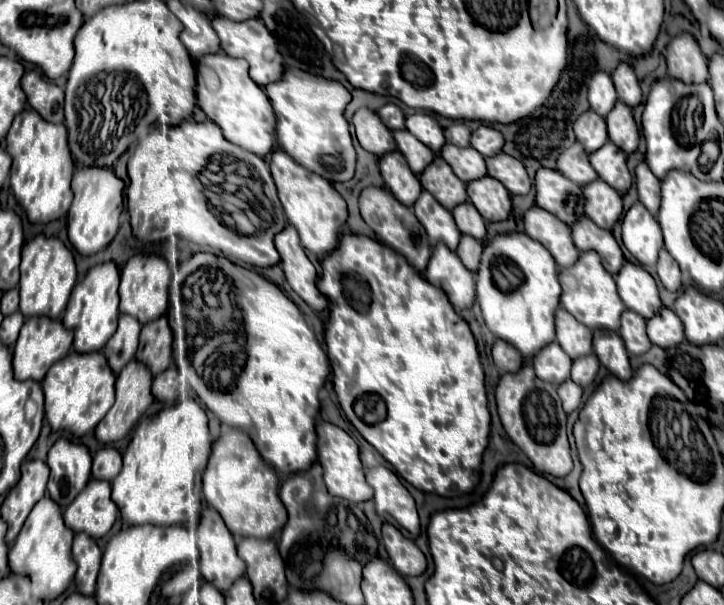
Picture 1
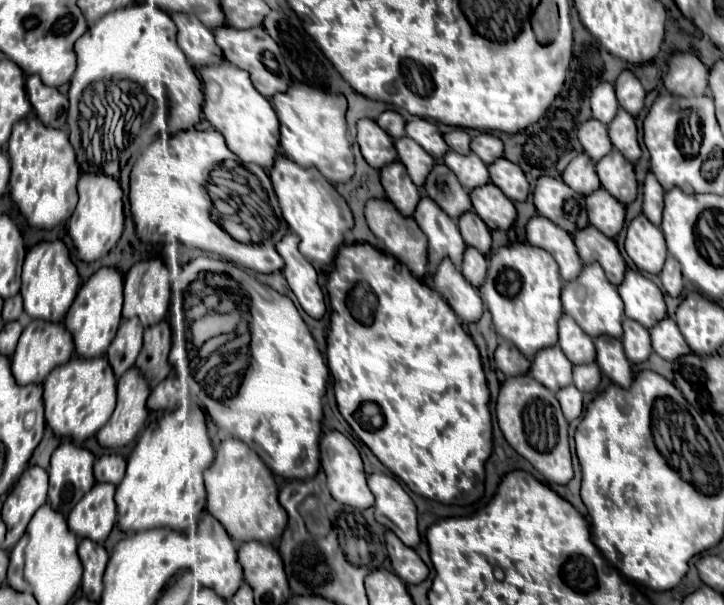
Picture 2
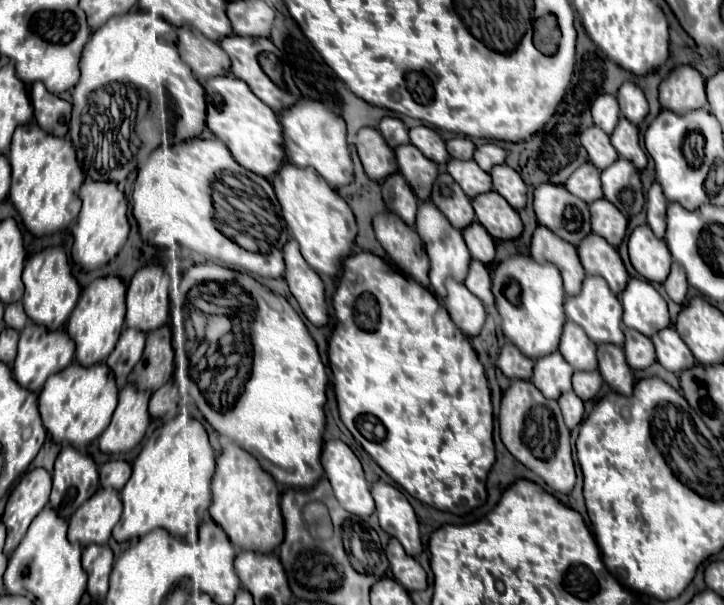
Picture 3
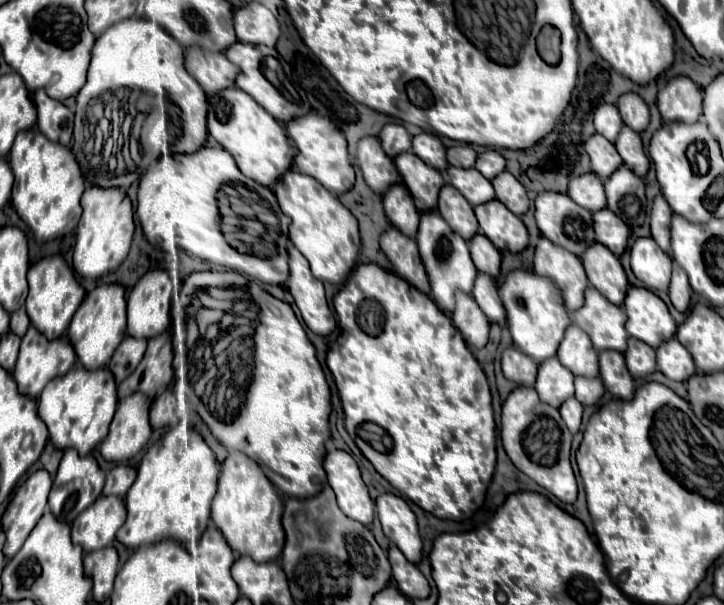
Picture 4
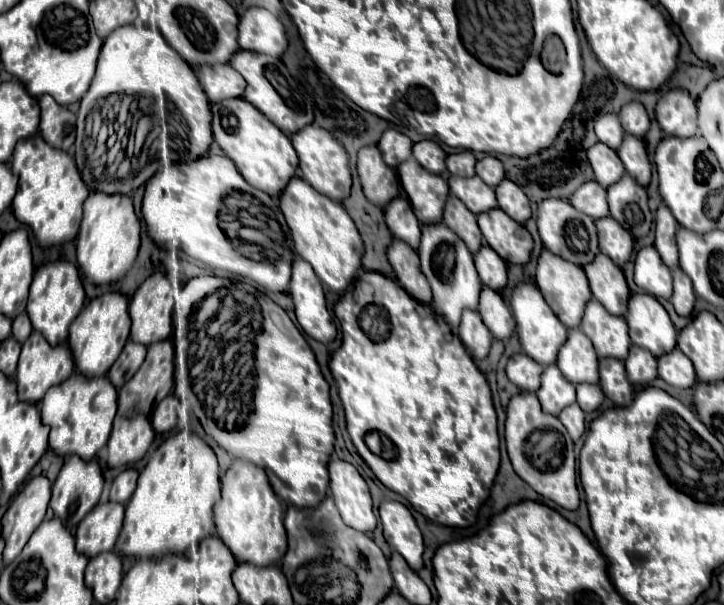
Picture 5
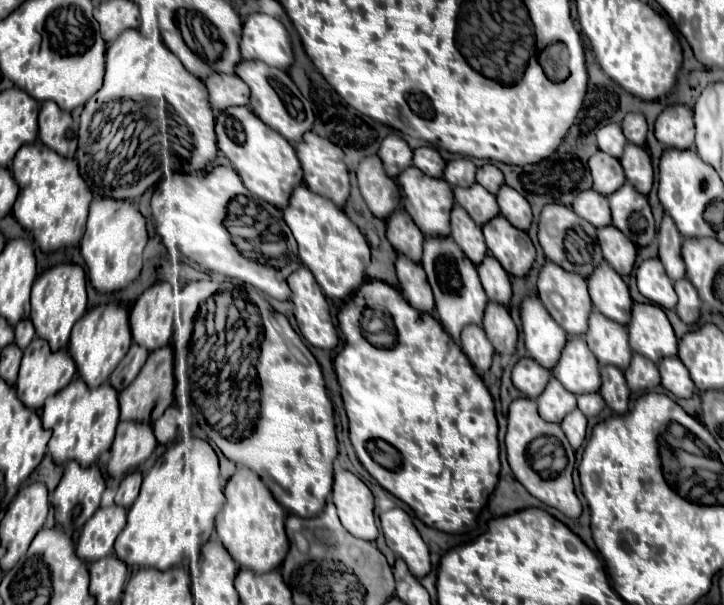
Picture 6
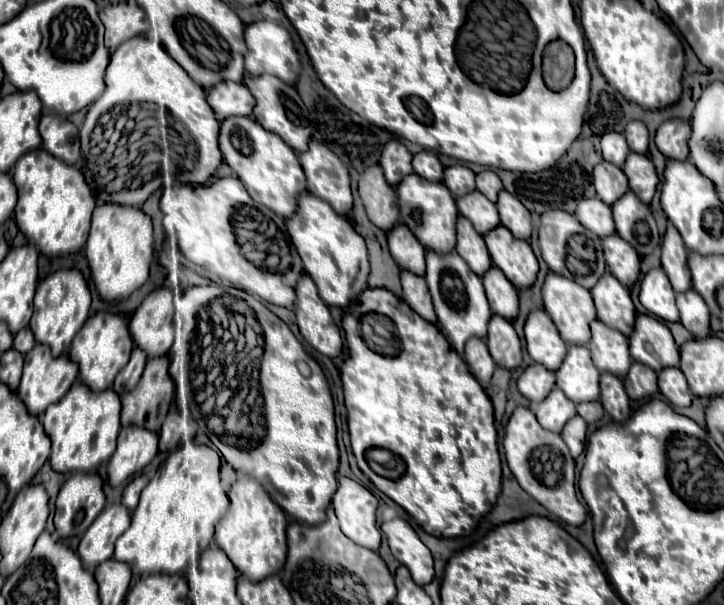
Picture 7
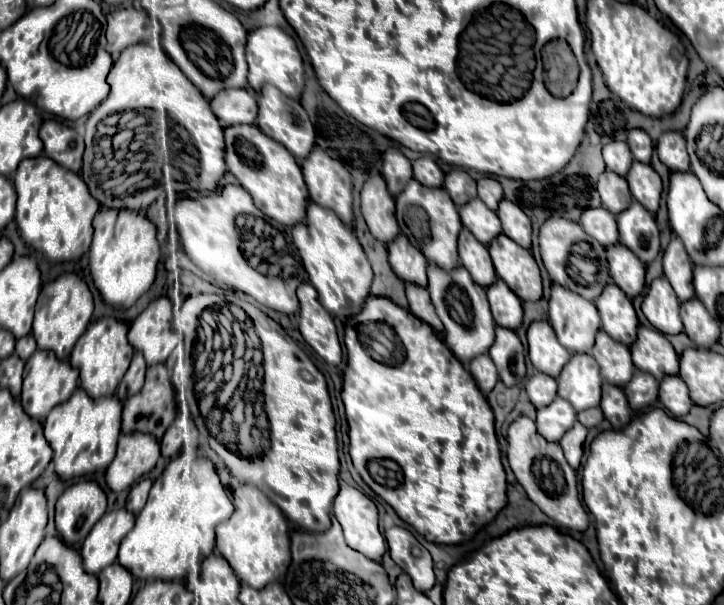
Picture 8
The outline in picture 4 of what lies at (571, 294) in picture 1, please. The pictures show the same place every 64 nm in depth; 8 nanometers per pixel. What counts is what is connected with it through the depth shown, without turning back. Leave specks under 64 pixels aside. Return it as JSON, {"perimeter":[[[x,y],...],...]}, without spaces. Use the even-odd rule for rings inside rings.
{"perimeter":[[[592,284],[588,286],[584,304],[578,310],[574,310],[570,316],[572,316],[572,322],[590,336],[598,352],[600,350],[618,350],[618,352],[626,350],[628,332],[624,328],[624,322],[626,322],[624,308],[612,304]]]}

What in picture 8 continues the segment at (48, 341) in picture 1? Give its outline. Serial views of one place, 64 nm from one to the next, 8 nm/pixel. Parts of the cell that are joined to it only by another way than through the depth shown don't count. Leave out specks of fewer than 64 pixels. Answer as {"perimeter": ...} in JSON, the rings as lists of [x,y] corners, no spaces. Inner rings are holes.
{"perimeter":[[[36,350],[26,362],[30,362],[30,366],[28,366],[26,376],[24,376],[20,402],[22,402],[24,410],[28,412],[28,416],[32,416],[36,420],[44,420],[44,416],[56,404],[62,404],[64,400],[68,400],[68,396],[76,390],[76,386],[78,386],[78,372],[66,360],[58,360],[48,350]]]}

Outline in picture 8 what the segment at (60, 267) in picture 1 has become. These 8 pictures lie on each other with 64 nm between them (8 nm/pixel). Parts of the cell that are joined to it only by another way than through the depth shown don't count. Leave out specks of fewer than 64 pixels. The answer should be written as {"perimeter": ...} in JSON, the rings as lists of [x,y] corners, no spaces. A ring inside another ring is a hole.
{"perimeter":[[[62,274],[56,280],[48,282],[40,292],[40,300],[36,302],[36,316],[32,324],[32,334],[36,336],[38,348],[52,350],[60,360],[68,360],[72,344],[76,344],[76,340],[90,322],[92,310],[92,294],[86,282],[80,280],[76,274]]]}

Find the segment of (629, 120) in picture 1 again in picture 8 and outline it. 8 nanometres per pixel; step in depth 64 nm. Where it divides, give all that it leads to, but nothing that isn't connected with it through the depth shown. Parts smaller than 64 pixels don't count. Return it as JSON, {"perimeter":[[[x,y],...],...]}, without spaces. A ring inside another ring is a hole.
{"perimeter":[[[634,160],[626,174],[626,180],[630,184],[632,196],[644,208],[648,208],[650,212],[656,212],[658,204],[660,204],[660,192],[662,192],[662,182],[660,182],[660,176],[656,174],[656,170],[650,164]]]}

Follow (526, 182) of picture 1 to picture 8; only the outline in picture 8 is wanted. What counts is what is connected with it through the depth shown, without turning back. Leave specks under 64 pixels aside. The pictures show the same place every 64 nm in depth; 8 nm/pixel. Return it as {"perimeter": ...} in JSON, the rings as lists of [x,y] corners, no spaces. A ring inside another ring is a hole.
{"perimeter":[[[502,198],[500,206],[498,206],[498,216],[502,220],[502,230],[506,236],[510,236],[516,244],[530,248],[530,234],[532,234],[532,226],[530,226],[530,218],[526,216],[526,212],[512,200]]]}

